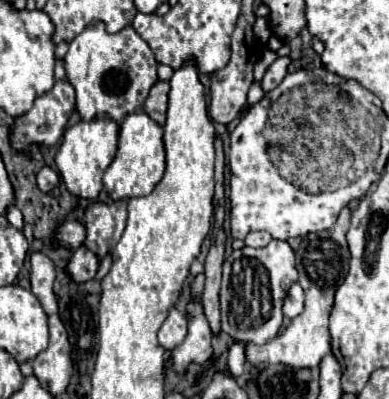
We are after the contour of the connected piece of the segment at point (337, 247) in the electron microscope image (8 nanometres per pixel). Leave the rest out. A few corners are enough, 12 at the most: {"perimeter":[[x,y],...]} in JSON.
{"perimeter":[[344,208],[296,250],[304,312],[282,336],[248,344],[246,362],[318,366],[328,316],[348,274]]}

